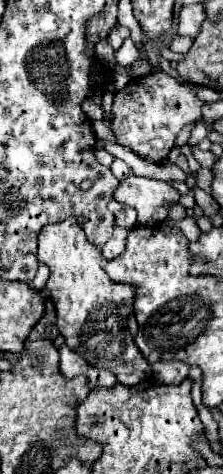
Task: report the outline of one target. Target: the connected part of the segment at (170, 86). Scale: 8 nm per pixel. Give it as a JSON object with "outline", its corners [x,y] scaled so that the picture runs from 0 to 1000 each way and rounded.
{"outline":[[[740,150],[668,154],[650,162],[596,162],[596,171],[570,179],[570,188],[543,188],[516,196],[507,209],[507,264],[498,276],[534,306],[587,314],[605,327],[659,335],[668,344],[722,348],[776,302],[794,281],[874,255],[901,251],[901,226],[910,213],[883,209],[883,200],[821,184],[794,167],[749,158]]]}

